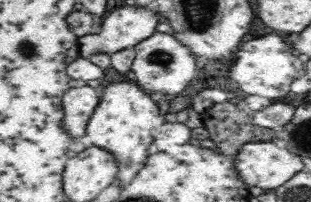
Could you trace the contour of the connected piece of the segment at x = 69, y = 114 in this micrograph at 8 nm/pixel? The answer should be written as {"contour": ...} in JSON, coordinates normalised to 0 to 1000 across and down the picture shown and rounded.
{"contour":[[[283,416],[257,431],[225,431],[199,480],[199,515],[209,545],[203,624],[238,688],[270,688],[277,634],[289,579],[302,564],[325,490],[325,446]]]}

